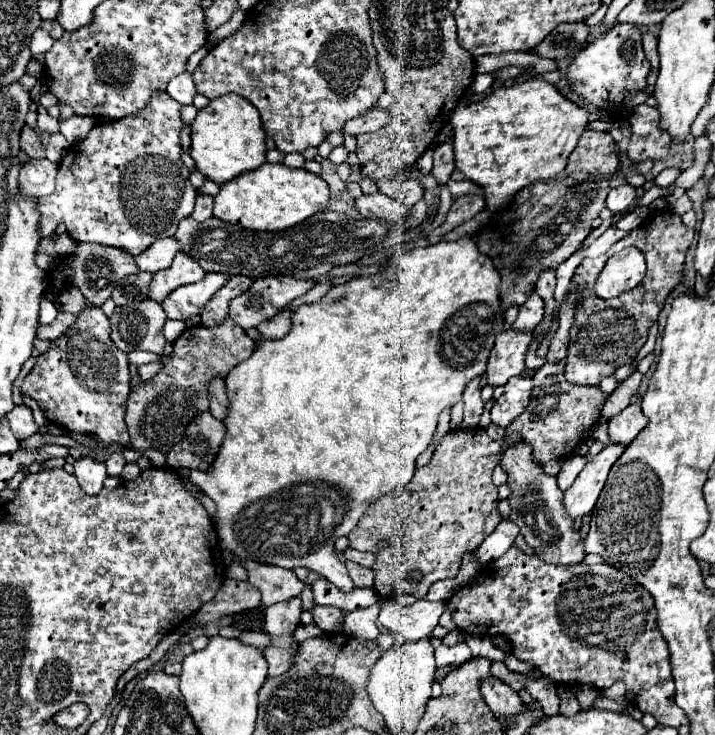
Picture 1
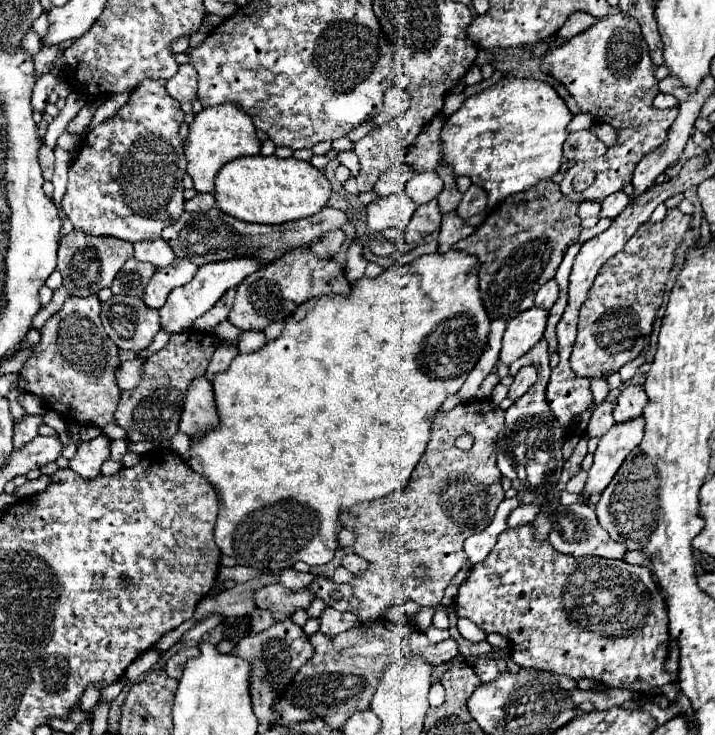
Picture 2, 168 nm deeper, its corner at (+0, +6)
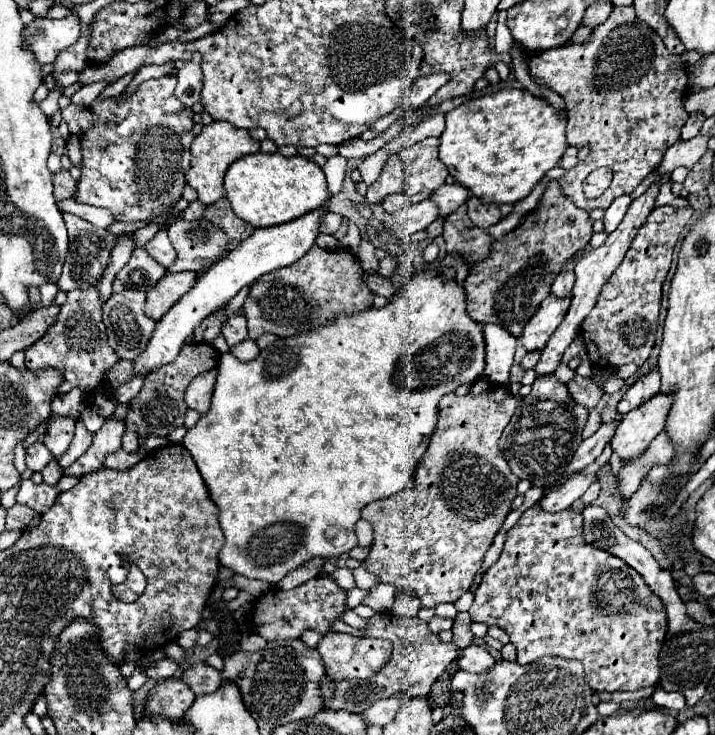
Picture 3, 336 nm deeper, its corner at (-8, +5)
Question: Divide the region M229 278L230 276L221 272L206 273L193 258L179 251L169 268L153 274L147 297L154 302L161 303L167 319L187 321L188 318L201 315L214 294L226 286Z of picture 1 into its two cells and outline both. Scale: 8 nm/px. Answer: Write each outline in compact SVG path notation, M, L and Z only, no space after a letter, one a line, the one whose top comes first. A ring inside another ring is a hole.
M179 251L169 268L153 274L147 297L154 302L163 303L171 292L181 286L199 282L205 274L205 270L193 258Z
M208 272L199 282L181 286L171 292L161 303L167 319L187 321L188 318L198 317L214 294L226 286L229 278L221 272Z

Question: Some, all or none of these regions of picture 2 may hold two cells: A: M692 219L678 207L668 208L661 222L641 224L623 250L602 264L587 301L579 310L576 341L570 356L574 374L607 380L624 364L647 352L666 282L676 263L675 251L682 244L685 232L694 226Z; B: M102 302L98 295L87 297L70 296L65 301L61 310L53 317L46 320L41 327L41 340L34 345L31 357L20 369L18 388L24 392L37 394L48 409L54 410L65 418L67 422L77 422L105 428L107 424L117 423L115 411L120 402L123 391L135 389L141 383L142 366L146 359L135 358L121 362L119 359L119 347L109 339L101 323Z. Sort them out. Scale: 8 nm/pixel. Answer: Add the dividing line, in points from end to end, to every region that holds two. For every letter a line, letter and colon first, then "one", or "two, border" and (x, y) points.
A: one
B: two, border (122, 363), (116, 369), (114, 379), (116, 385), (122, 391)

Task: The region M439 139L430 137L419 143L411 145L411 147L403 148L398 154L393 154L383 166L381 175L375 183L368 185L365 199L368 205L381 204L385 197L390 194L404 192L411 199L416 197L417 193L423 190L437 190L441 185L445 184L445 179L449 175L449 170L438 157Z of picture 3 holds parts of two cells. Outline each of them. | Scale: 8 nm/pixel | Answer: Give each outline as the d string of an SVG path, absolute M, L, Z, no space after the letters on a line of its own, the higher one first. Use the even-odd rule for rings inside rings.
M430 137L399 151L404 172L402 192L411 199L423 190L437 190L445 184L449 170L438 157L439 139Z
M393 154L389 157L381 170L379 179L368 186L367 195L364 196L368 205L381 204L385 197L390 196L390 194L402 192L404 189L404 172L399 154Z

